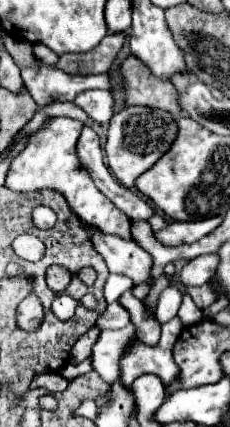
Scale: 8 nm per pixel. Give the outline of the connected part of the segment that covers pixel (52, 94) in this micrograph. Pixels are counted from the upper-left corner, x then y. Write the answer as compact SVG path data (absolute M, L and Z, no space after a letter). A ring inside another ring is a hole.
M40 65L38 69L24 69L22 81L40 107L54 101L74 101L80 91L112 89L108 73L102 75L70 75L62 69Z

